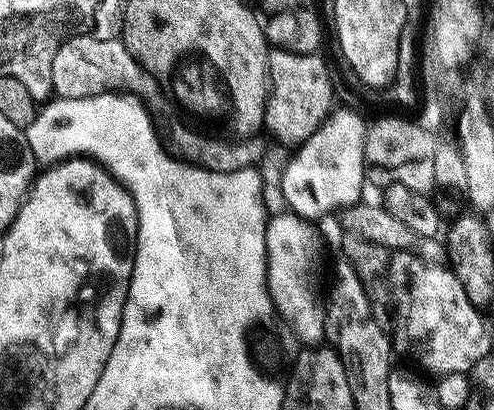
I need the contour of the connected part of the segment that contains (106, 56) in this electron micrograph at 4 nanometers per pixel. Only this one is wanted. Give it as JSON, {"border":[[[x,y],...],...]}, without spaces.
{"border":[[[90,35],[67,37],[56,51],[56,59],[52,59],[52,85],[58,97],[84,99],[101,93],[129,93],[145,105],[146,112],[150,114],[150,122],[154,125],[154,132],[163,146],[172,150],[173,156],[187,165],[196,165],[213,173],[228,173],[231,169],[241,169],[249,162],[246,160],[250,156],[255,156],[256,150],[254,151],[250,143],[229,145],[226,141],[205,137],[186,125],[174,125],[174,117],[170,114],[171,102],[167,94],[157,79],[150,74],[150,70],[144,68],[130,54],[125,43],[115,38],[113,41],[110,37],[86,36]]]}

